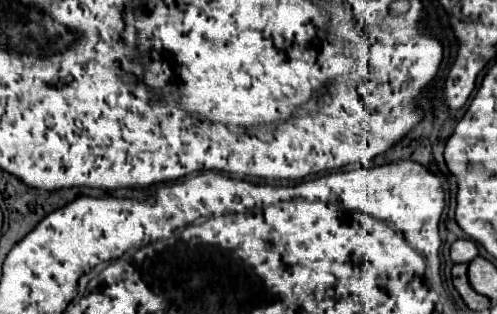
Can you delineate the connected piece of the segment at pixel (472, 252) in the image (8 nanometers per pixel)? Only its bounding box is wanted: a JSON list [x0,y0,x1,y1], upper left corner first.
[450,238,478,262]

